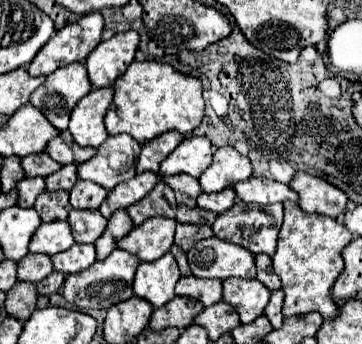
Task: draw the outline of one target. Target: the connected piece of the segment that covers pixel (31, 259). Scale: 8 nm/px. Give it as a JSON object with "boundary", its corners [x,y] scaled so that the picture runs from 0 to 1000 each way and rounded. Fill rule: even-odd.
{"boundary":[[[75,738],[47,767],[47,814],[69,814],[69,820],[102,826],[141,791],[146,791],[146,767],[130,738]]]}

